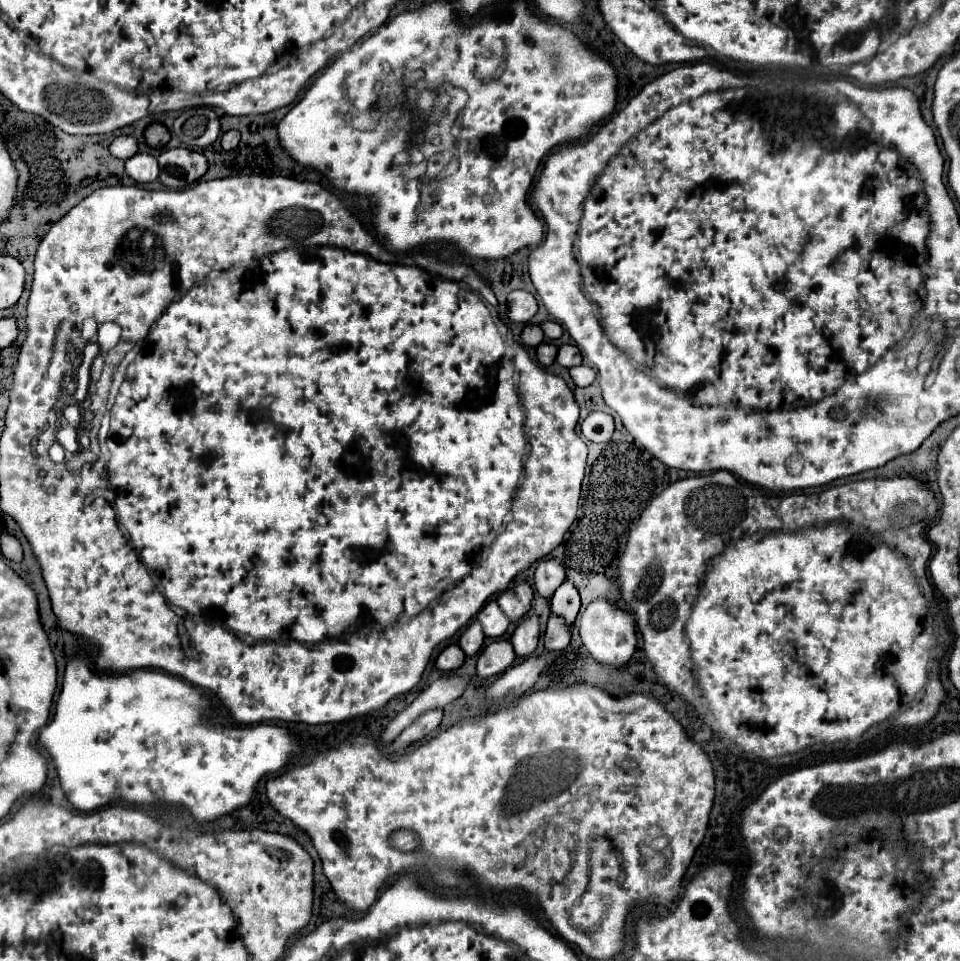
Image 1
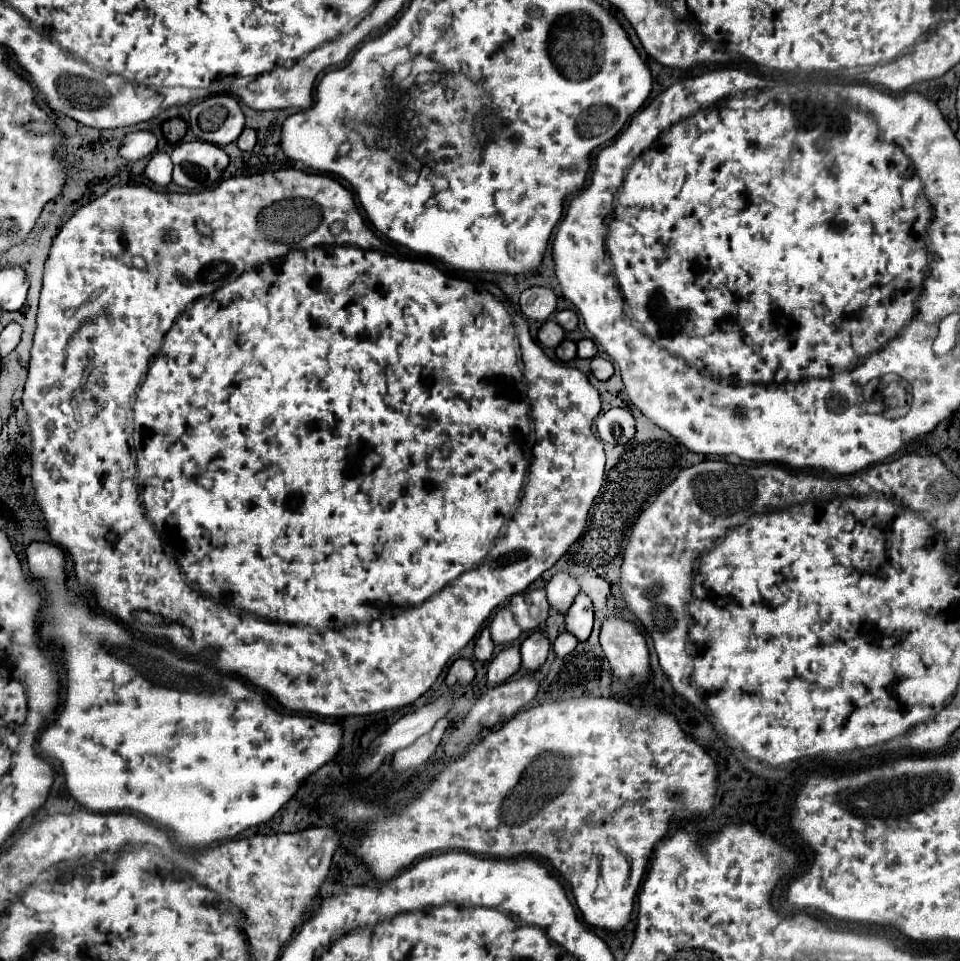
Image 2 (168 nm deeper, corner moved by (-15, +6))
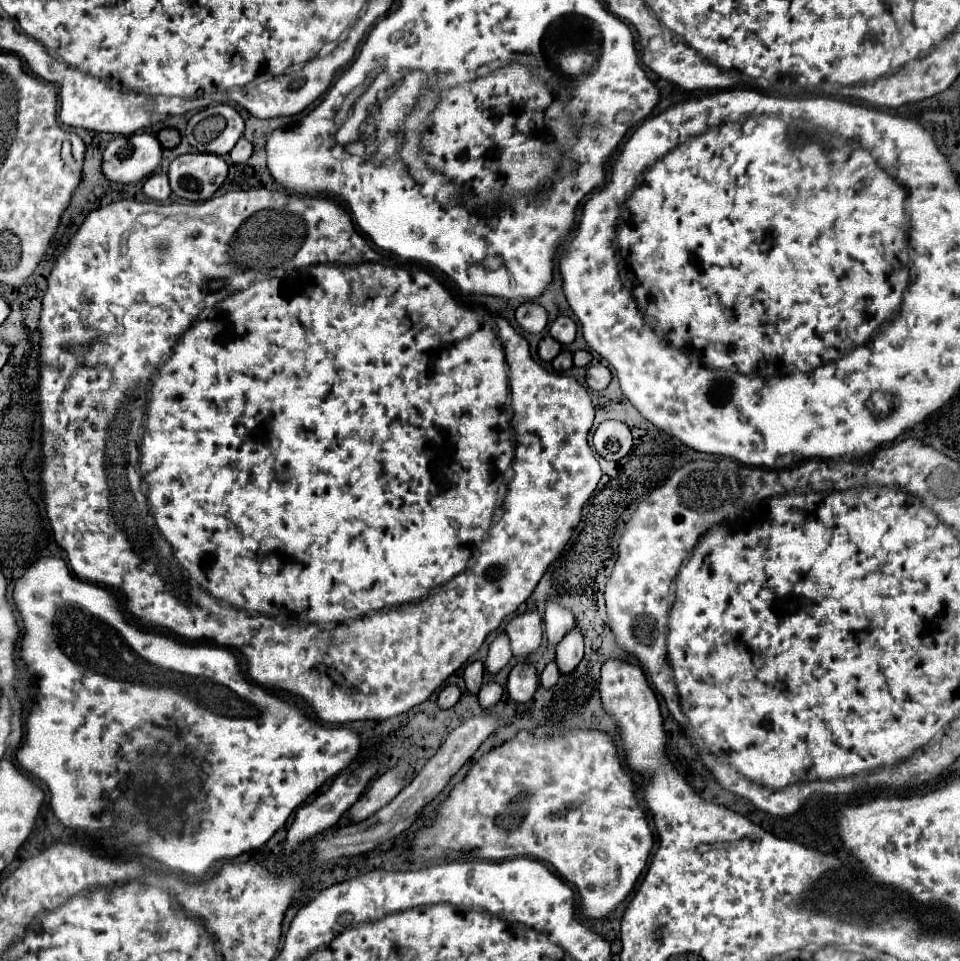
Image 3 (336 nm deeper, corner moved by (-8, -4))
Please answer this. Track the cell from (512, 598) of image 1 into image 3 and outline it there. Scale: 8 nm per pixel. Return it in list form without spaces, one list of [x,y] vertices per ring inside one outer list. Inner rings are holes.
[[[524,611],[514,615],[508,625],[506,633],[512,643],[512,653],[516,657],[526,657],[540,647],[542,641],[542,619],[538,611]]]

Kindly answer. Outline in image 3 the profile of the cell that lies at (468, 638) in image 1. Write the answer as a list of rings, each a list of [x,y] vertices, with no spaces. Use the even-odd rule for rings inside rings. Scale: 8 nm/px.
[[[472,661],[466,669],[464,669],[464,681],[470,693],[478,693],[480,685],[482,685],[482,675],[484,675],[484,663],[482,661]]]

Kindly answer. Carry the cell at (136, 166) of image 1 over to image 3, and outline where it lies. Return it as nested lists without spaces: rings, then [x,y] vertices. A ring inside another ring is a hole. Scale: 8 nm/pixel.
[[[154,173],[144,183],[144,194],[153,201],[164,201],[170,195],[166,173]]]

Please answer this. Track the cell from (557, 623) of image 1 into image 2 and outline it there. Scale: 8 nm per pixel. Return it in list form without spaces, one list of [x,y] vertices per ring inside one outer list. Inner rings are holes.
[[[561,633],[561,635],[557,637],[557,641],[553,643],[553,651],[555,651],[557,657],[569,655],[575,647],[577,647],[577,639],[575,639],[571,633]]]

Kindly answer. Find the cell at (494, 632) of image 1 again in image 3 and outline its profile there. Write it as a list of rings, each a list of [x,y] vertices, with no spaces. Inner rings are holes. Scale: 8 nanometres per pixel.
[[[500,633],[490,649],[488,649],[488,659],[486,659],[486,669],[490,673],[498,673],[508,661],[512,659],[512,649],[510,649],[510,641],[508,641],[508,635],[506,633]]]

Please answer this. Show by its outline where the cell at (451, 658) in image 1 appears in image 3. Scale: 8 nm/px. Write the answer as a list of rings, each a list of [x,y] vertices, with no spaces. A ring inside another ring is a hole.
[[[446,685],[446,687],[440,691],[440,695],[438,695],[438,707],[450,709],[458,699],[460,699],[460,689],[458,689],[458,685]]]

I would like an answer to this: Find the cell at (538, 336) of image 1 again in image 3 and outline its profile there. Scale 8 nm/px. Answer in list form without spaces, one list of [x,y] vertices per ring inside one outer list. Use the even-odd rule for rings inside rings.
[[[550,335],[542,337],[542,341],[538,343],[538,355],[542,361],[552,361],[560,351],[562,351],[562,345],[556,339],[552,339]]]

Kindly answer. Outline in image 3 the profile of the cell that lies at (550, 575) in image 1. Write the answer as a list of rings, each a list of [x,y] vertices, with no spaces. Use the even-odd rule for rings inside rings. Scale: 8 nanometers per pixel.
[[[556,601],[546,603],[544,627],[546,627],[546,637],[552,645],[558,645],[560,637],[564,637],[564,633],[568,633],[568,629],[572,629],[572,625],[574,625],[574,615],[570,609],[566,609],[564,605],[560,605]]]

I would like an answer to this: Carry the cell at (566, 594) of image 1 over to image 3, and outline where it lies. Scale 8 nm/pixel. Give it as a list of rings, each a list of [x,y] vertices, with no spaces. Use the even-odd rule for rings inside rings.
[[[578,627],[568,631],[568,635],[556,645],[556,663],[560,665],[562,673],[572,671],[584,655],[584,637]]]

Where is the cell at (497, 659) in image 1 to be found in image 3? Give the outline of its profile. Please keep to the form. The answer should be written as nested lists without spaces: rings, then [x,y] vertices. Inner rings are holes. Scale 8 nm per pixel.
[[[490,681],[490,683],[482,685],[482,689],[478,691],[478,699],[480,699],[482,709],[494,707],[500,701],[502,693],[504,693],[504,687],[500,683],[496,683],[496,681]]]

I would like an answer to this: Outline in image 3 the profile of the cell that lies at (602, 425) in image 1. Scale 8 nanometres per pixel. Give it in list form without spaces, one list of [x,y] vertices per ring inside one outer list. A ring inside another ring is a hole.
[[[604,421],[598,425],[598,429],[592,437],[592,443],[600,457],[604,457],[608,461],[618,461],[632,447],[632,433],[620,421]]]

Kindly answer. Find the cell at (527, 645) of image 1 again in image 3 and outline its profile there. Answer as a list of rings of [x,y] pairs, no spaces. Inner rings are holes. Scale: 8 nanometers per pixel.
[[[532,661],[518,663],[516,667],[512,667],[508,685],[506,685],[506,691],[512,701],[516,701],[516,703],[530,701],[536,687],[538,687],[538,673],[536,673],[536,667]]]

